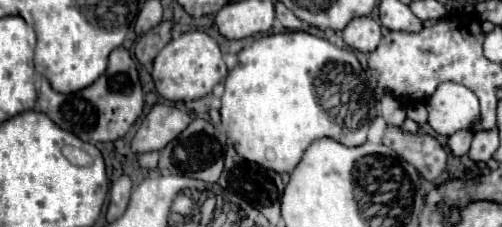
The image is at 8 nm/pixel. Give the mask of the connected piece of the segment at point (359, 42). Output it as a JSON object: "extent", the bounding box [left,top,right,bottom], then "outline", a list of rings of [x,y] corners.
{"extent":[344,17,382,53],"outline":[[[370,17],[352,19],[352,23],[348,23],[348,27],[344,29],[344,43],[362,53],[376,51],[380,39],[382,39],[382,27]]]}

